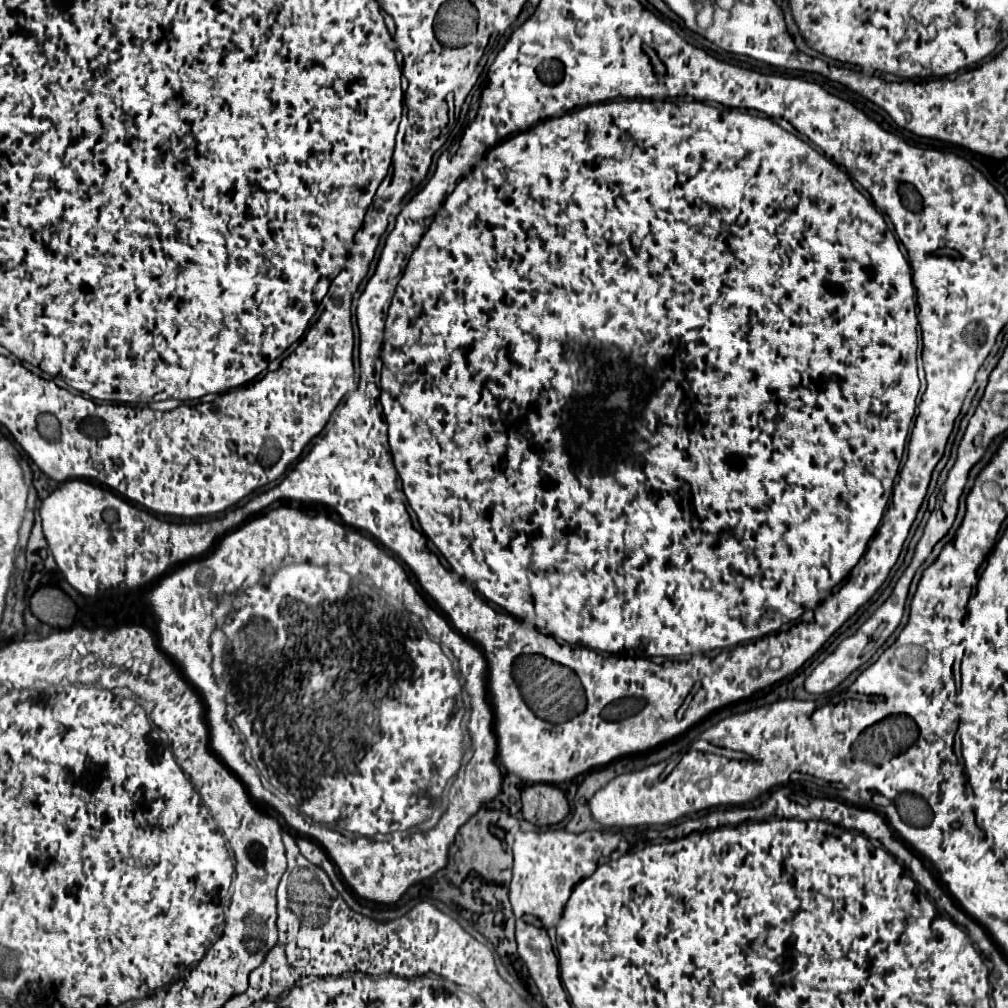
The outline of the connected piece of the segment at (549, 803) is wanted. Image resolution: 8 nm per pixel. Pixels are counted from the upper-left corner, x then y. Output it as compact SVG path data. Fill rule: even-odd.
M551 784L527 786L521 794L521 814L535 826L553 826L569 814L569 802L561 788Z

